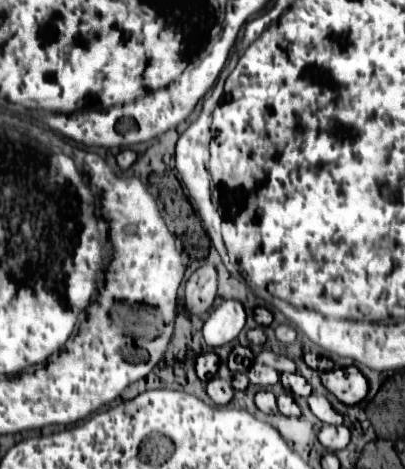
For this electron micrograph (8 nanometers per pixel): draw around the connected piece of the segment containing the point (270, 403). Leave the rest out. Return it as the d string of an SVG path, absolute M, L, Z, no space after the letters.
M259 390L255 396L255 406L265 414L273 414L277 412L277 398L267 390Z

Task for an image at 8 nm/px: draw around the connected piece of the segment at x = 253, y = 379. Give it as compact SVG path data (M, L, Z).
M257 362L247 370L247 376L249 376L249 384L261 386L261 388L267 388L267 386L273 386L273 384L279 382L277 370L263 366L263 364L257 364Z

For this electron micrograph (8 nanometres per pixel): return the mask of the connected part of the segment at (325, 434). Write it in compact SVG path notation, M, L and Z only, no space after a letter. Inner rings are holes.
M323 426L319 432L319 442L329 452L343 450L349 444L349 430L347 426Z

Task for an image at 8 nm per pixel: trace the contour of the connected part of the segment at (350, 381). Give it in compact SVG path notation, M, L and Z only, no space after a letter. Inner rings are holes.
M355 366L333 368L329 372L323 372L321 382L337 400L349 406L359 404L367 396L367 390L369 390L367 378Z

